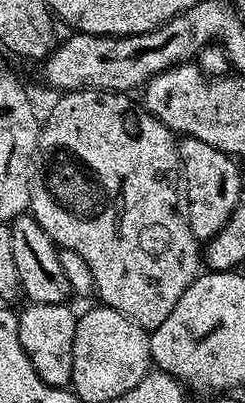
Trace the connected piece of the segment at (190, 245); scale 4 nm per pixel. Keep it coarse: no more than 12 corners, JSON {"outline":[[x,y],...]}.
{"outline":[[123,91],[44,116],[29,211],[152,332],[197,280],[172,131]]}

